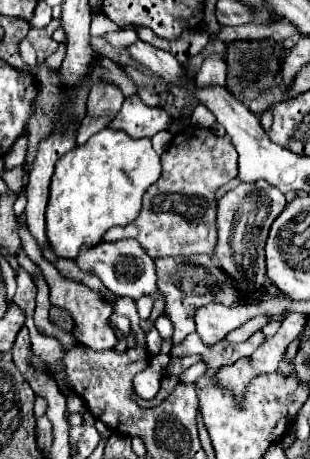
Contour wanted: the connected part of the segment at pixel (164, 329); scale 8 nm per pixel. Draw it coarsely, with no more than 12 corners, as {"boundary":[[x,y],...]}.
{"boundary":[[165,314],[155,320],[153,326],[163,340],[169,340],[173,326]]}

